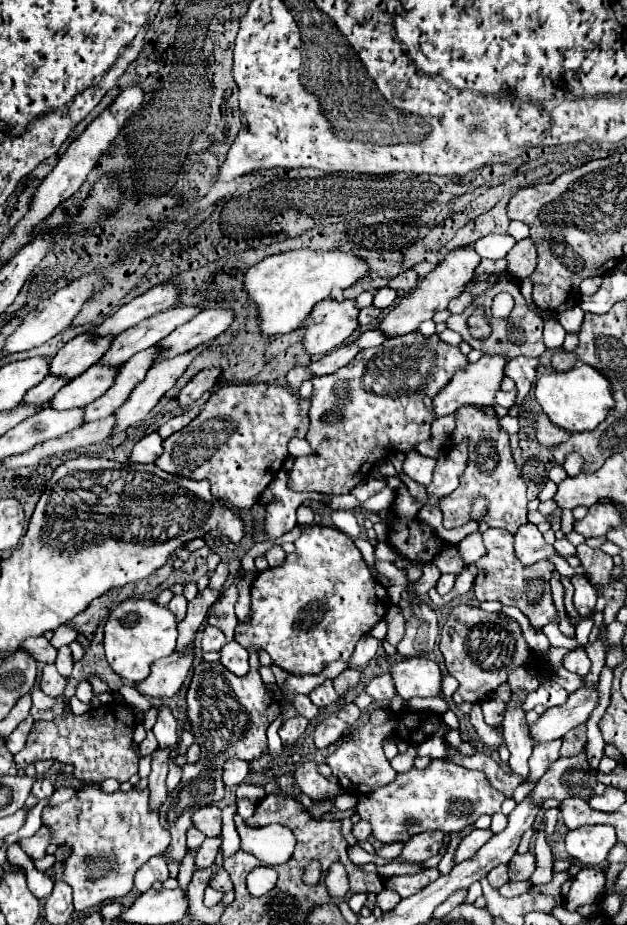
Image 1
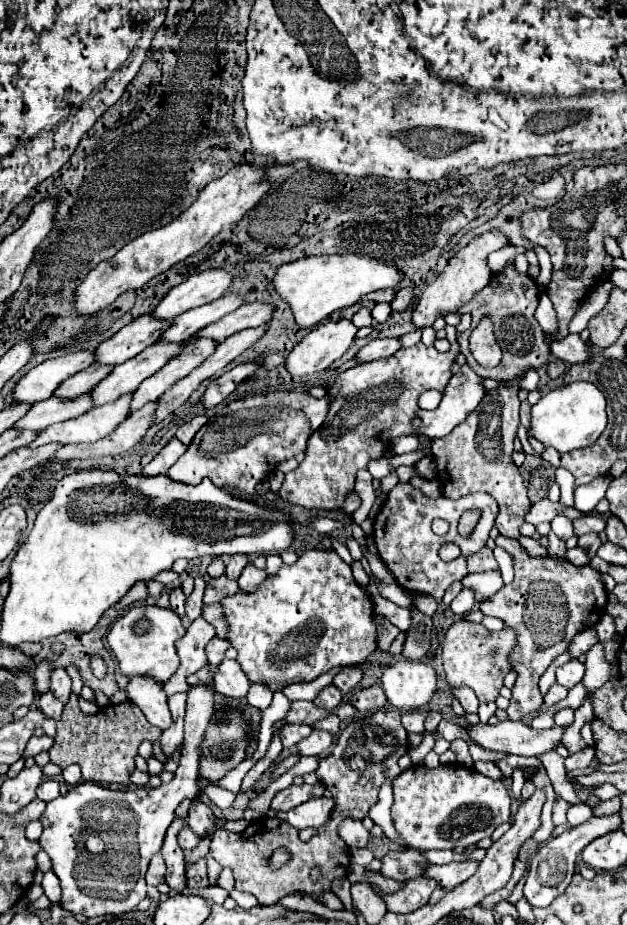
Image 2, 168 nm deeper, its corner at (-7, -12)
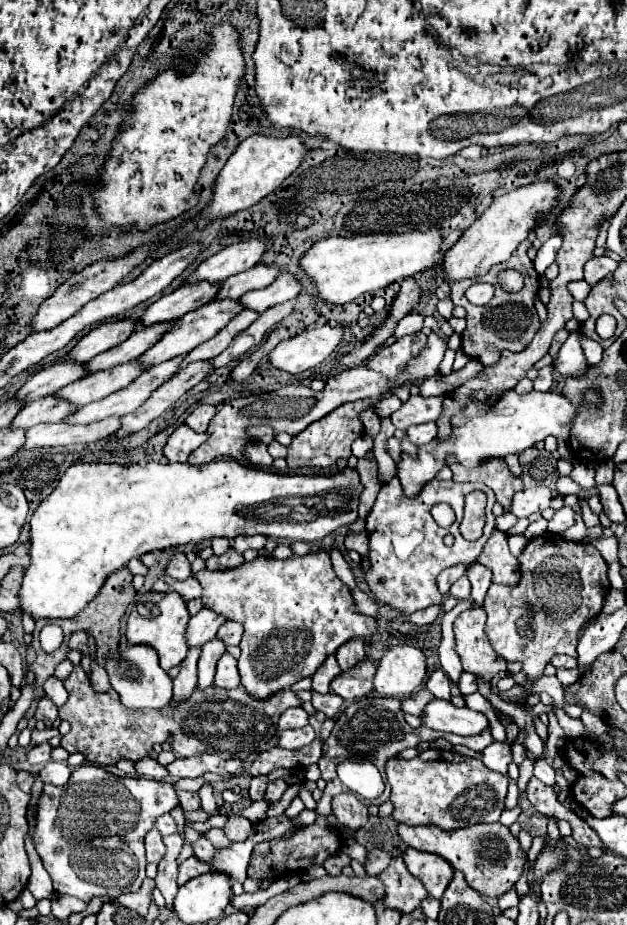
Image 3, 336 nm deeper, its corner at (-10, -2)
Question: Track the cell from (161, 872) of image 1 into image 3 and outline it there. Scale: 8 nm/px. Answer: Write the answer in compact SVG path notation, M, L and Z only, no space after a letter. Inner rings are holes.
M157 829L149 831L149 835L145 837L145 849L147 849L147 861L149 863L159 863L163 859L165 843L163 843L163 837Z

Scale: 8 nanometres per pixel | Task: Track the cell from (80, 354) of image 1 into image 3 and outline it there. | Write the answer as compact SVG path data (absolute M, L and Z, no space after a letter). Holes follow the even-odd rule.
M197 283L191 287L181 285L177 291L163 295L155 303L151 303L143 315L139 317L141 327L151 327L155 323L167 323L173 319L183 317L189 311L195 311L195 307L203 307L215 297L215 291L219 287L211 287L211 283Z

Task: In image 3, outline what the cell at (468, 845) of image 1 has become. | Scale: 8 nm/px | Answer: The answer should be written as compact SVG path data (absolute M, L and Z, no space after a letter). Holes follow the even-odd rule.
M411 847L403 853L403 859L407 863L407 869L425 883L429 895L441 899L453 879L455 869L451 867L451 863L435 853L423 853Z

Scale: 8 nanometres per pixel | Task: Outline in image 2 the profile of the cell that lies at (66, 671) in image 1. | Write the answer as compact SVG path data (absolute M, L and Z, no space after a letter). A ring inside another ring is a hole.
M54 669L50 675L50 693L54 693L54 697L62 703L68 701L70 697L70 677L66 675L64 669Z

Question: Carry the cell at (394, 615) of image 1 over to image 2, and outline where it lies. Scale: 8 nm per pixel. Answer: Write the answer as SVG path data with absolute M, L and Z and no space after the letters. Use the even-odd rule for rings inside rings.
M374 613L374 623L378 627L378 649L380 651L388 651L390 649L390 643L394 641L394 637L400 633L398 627L394 627L390 621L382 621L380 615Z

